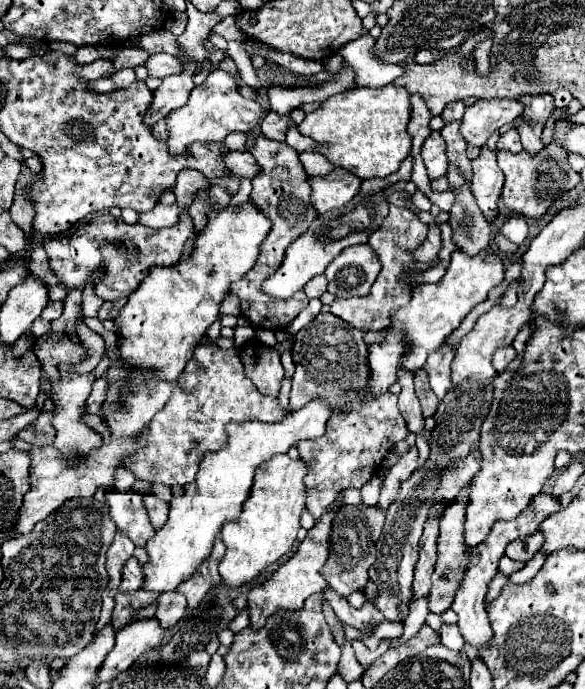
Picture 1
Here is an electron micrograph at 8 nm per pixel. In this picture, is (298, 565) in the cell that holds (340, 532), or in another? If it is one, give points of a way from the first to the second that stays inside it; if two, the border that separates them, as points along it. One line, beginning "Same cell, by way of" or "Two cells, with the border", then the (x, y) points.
Two cells, with the border (328, 587), (327, 581), (321, 574), (321, 568), (323, 568), (329, 557), (329, 534), (331, 533), (333, 518), (336, 516), (335, 512)

